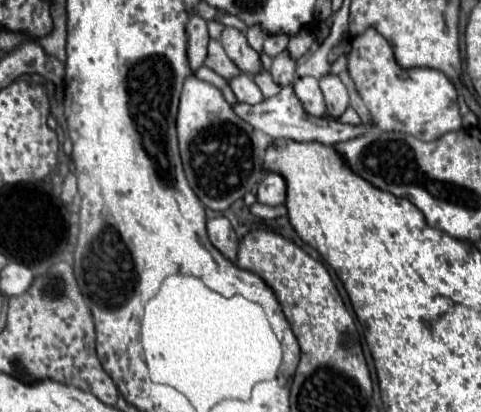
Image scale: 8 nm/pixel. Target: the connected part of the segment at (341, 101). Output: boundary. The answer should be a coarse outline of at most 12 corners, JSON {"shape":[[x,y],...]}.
{"shape":[[327,75],[321,91],[327,117],[339,119],[349,107],[345,85]]}

